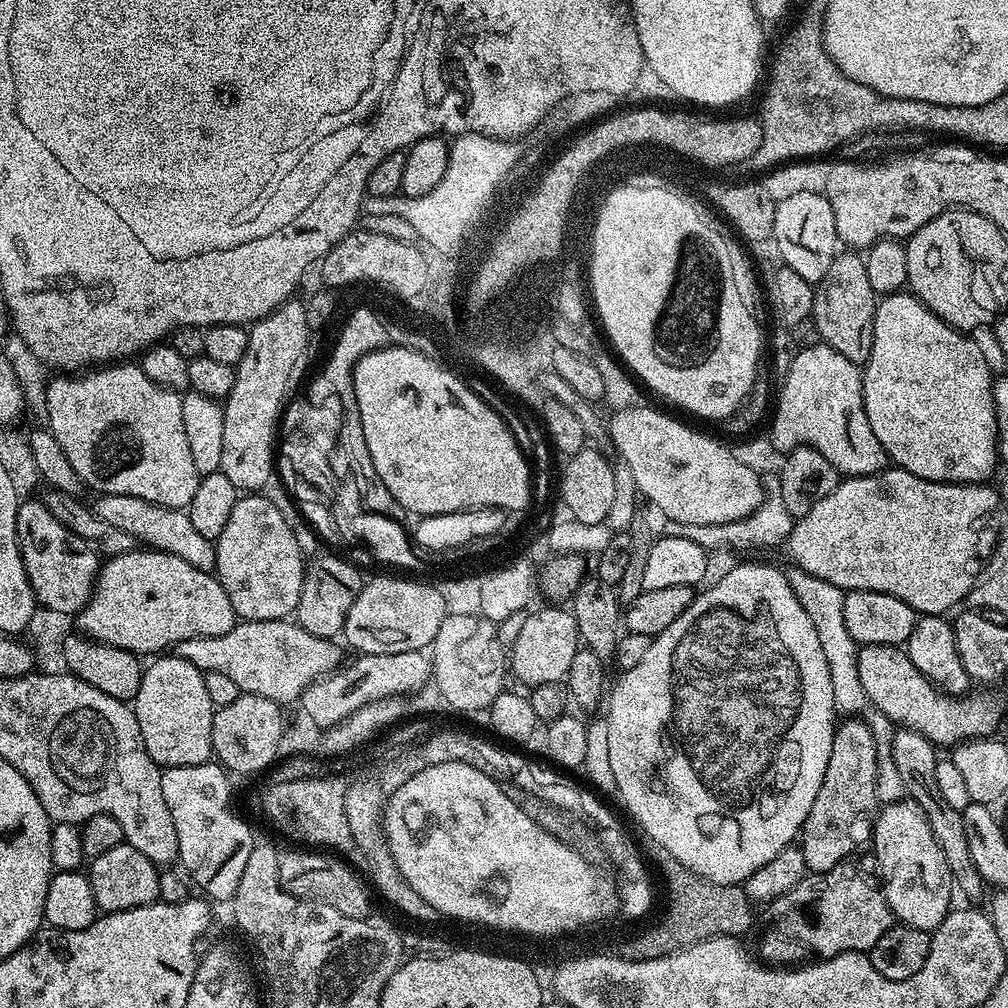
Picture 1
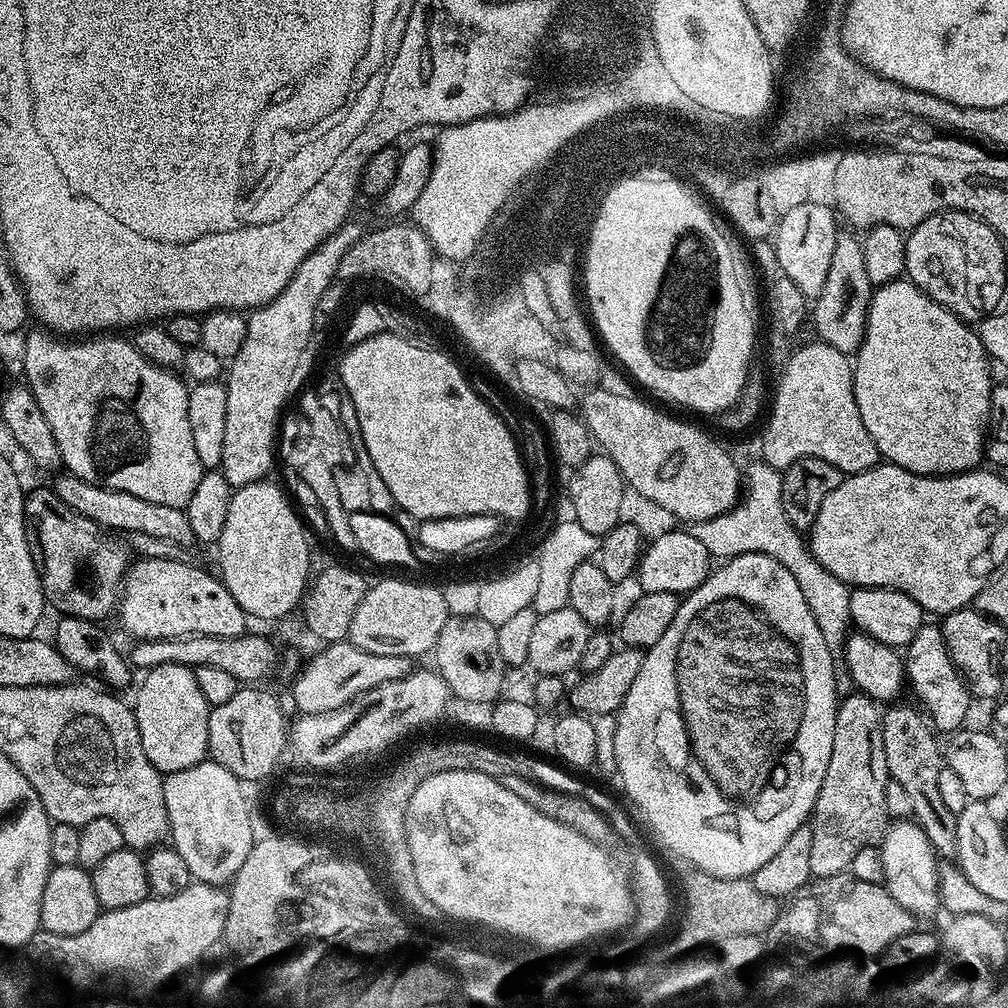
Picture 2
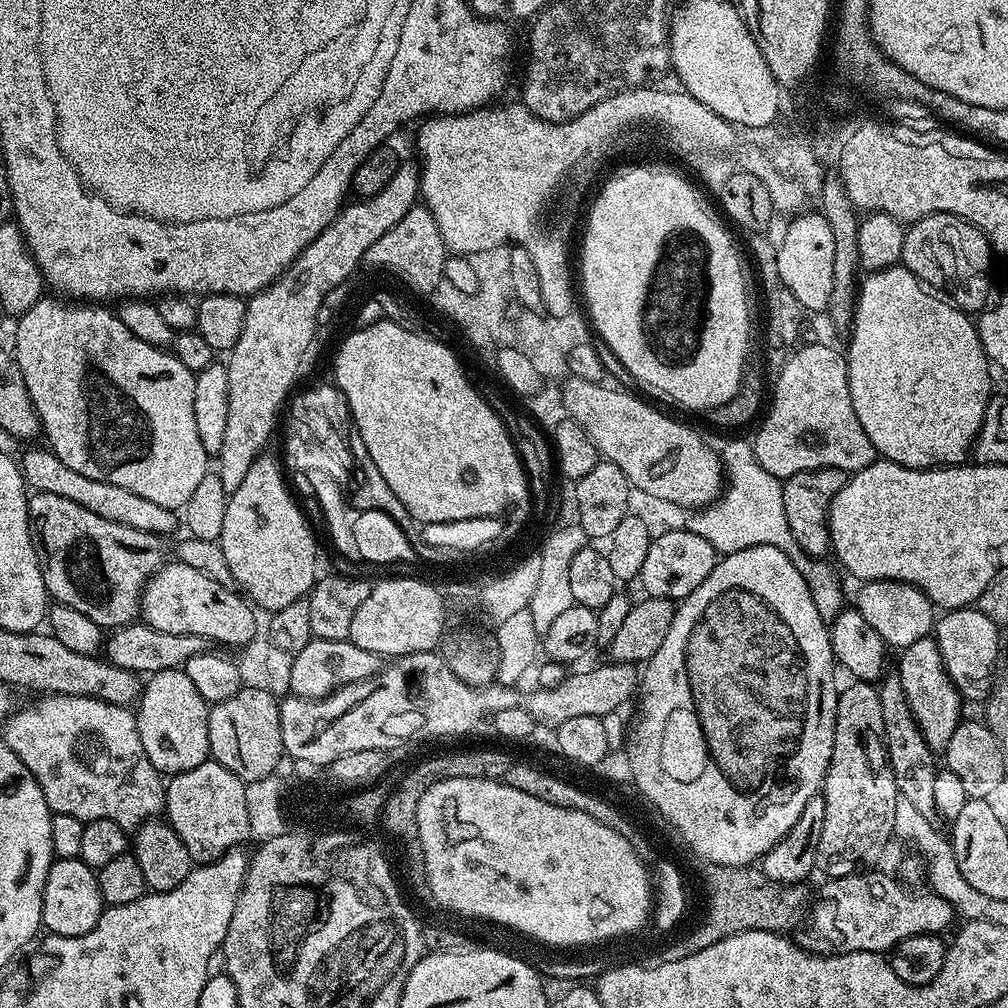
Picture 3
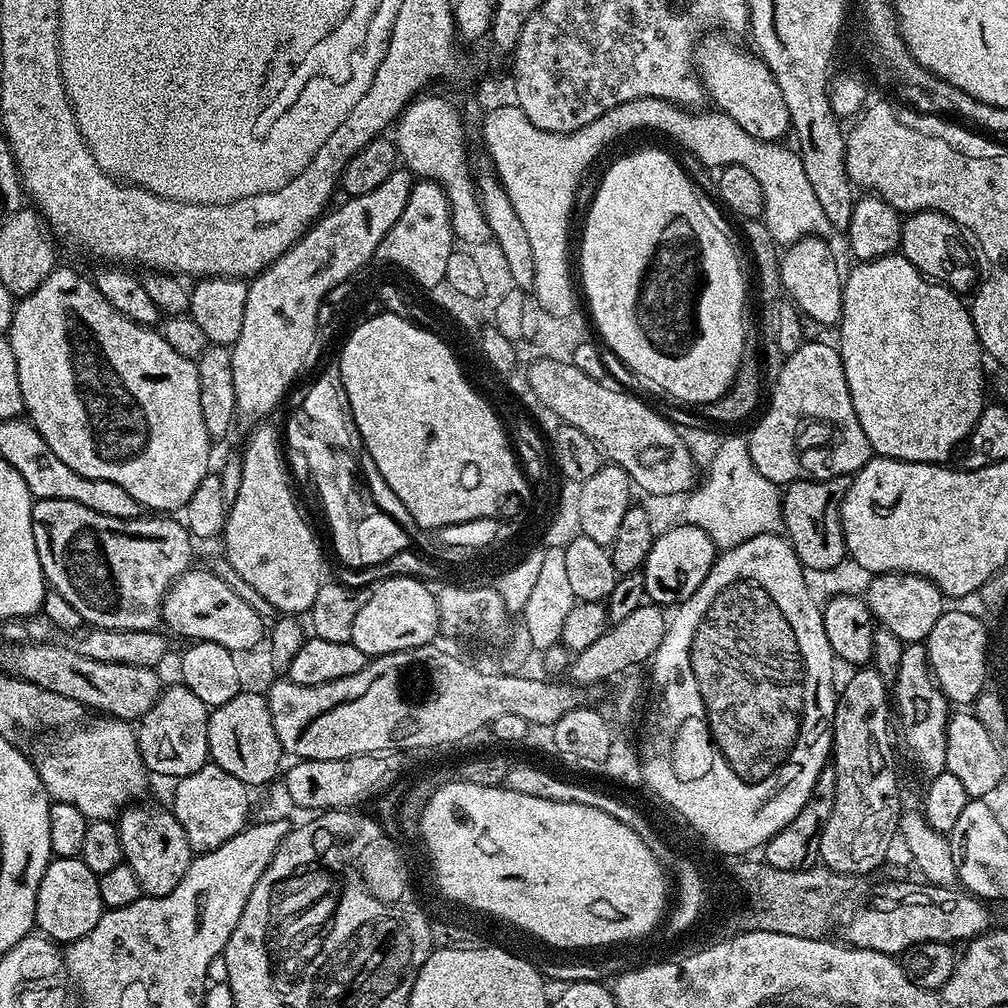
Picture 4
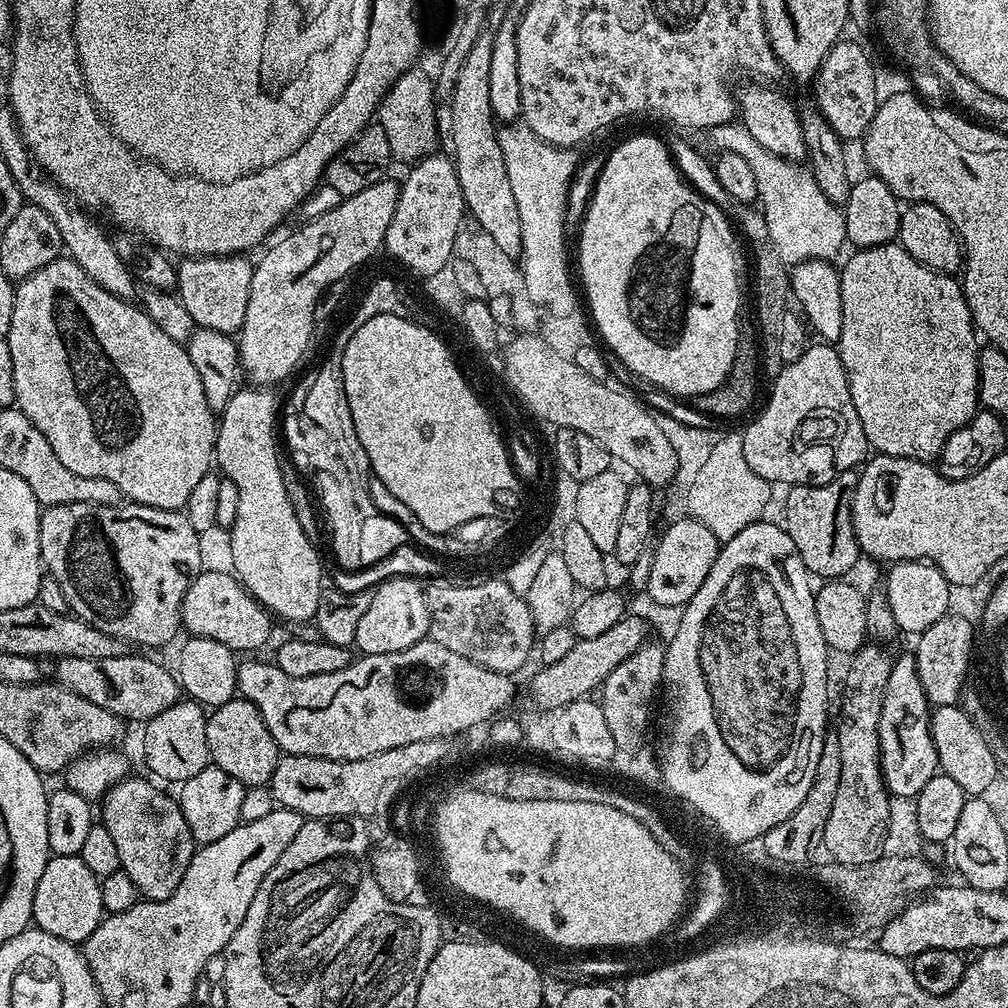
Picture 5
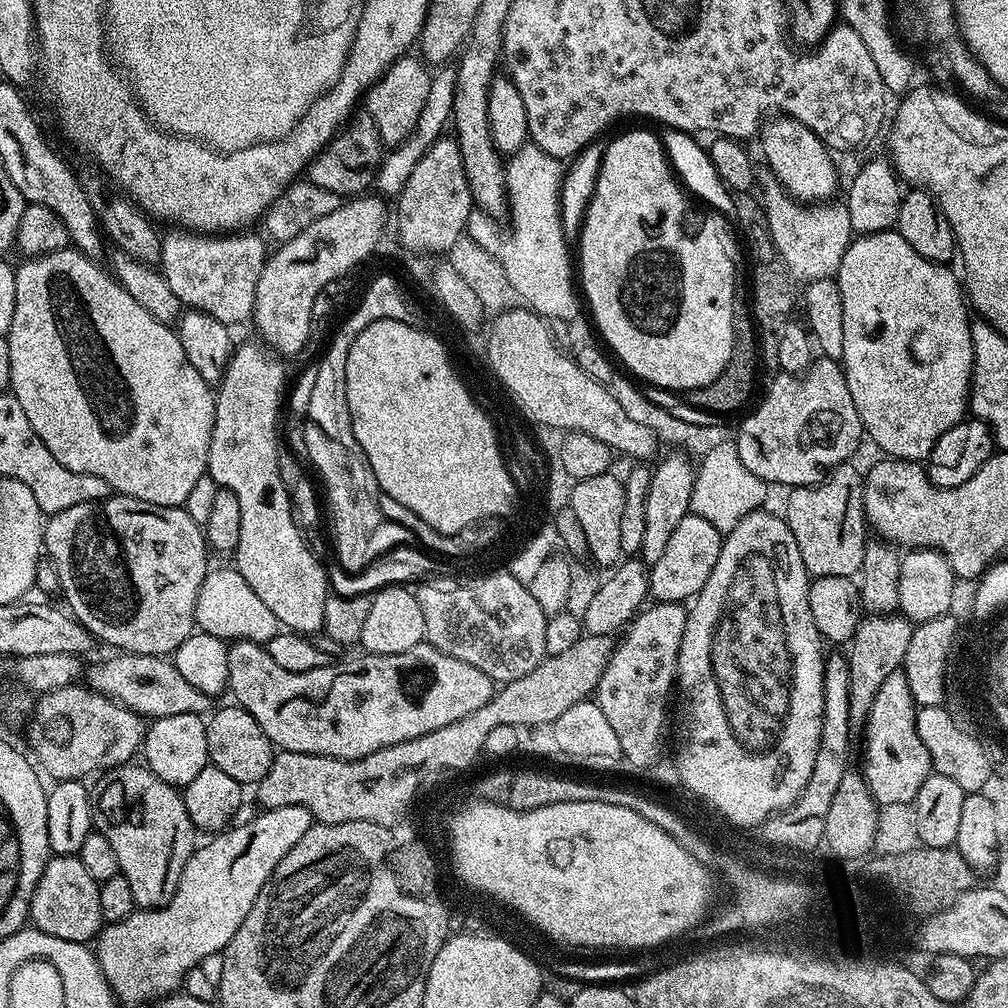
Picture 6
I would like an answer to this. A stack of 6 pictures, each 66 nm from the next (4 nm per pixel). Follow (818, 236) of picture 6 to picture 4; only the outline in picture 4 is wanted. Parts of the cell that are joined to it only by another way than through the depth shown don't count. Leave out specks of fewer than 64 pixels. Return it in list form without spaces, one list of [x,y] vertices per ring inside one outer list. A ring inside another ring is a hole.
[[[752,136],[752,142],[758,142],[756,152],[742,152],[742,167],[750,170],[754,178],[758,178],[758,186],[764,192],[764,216],[776,216],[776,220],[767,221],[769,234],[772,235],[777,245],[787,246],[796,244],[807,236],[827,237],[830,232],[830,225],[826,214],[822,214],[822,205],[818,202],[818,194],[814,194],[810,187],[810,178],[806,178],[806,166],[802,166],[802,158],[795,147],[783,148],[785,145],[780,142],[769,142],[759,140]]]

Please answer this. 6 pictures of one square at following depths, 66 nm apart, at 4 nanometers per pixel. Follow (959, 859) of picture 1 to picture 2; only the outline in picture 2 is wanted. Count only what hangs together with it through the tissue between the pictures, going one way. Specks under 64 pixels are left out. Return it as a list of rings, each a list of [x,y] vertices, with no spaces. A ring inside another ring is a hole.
[[[889,703],[880,718],[882,750],[886,750],[886,766],[891,783],[906,790],[906,798],[910,798],[912,807],[911,819],[925,832],[937,857],[955,857],[958,842],[956,813],[942,803],[942,794],[938,791],[938,774],[942,767],[941,741],[936,741],[937,733],[930,727],[919,707],[911,708],[908,704],[900,703]]]

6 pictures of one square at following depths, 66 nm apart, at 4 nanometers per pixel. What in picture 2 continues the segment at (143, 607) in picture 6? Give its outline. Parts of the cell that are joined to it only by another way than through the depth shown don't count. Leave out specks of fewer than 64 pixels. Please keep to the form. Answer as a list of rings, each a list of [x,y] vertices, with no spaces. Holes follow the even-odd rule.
[[[51,487],[36,488],[25,495],[24,519],[31,522],[27,525],[28,545],[40,575],[40,584],[44,587],[44,599],[64,616],[104,622],[111,612],[113,615],[117,611],[124,578],[130,567],[129,549],[115,535],[106,534],[99,524],[90,522],[90,518],[65,514],[64,511],[64,503],[56,497]]]

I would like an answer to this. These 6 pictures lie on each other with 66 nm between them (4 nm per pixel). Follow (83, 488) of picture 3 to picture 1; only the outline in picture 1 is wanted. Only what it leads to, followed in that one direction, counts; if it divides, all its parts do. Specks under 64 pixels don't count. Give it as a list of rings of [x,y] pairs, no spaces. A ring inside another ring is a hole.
[[[100,494],[95,497],[94,511],[96,516],[108,522],[112,526],[118,526],[120,530],[132,535],[141,545],[157,552],[174,554],[182,558],[182,562],[190,562],[203,572],[215,573],[216,571],[216,546],[213,540],[205,538],[203,534],[190,522],[187,511],[179,508],[167,508],[158,506],[154,502],[146,502],[146,498],[134,498],[133,496],[109,496]]]

